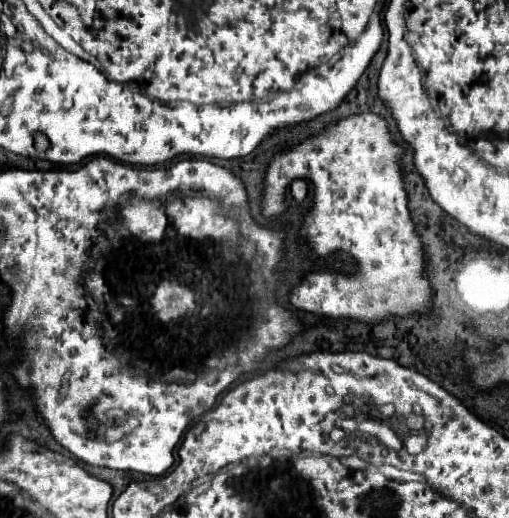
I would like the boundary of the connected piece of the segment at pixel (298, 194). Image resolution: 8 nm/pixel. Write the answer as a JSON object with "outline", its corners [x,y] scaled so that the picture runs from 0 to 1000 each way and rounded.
{"outline":[[[578,347],[578,351],[574,351],[574,382],[578,382],[582,390],[593,390],[593,386],[601,382],[601,375],[605,375],[605,355],[601,355],[601,347]]]}

